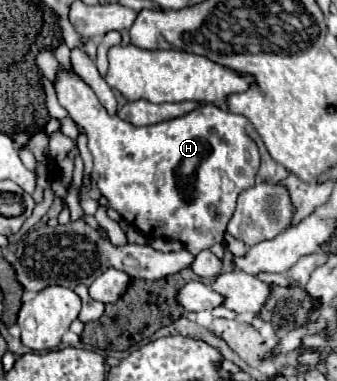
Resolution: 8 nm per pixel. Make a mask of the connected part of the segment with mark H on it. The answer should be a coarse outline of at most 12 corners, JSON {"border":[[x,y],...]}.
{"border":[[59,68],[101,194],[197,254],[255,184],[245,116],[139,128]]}

